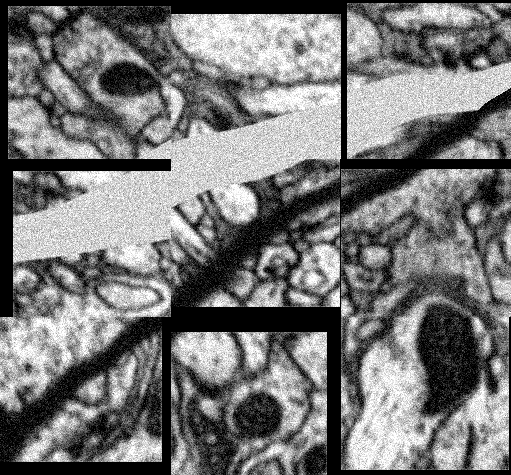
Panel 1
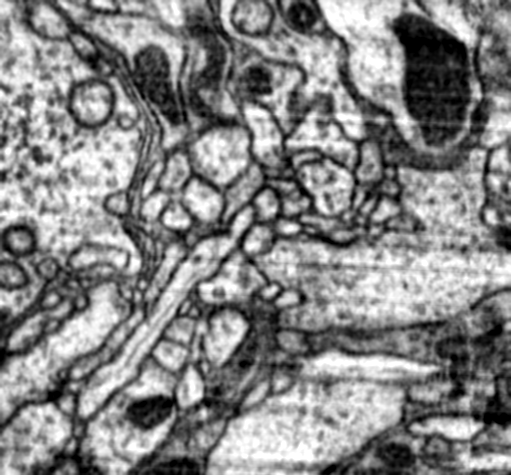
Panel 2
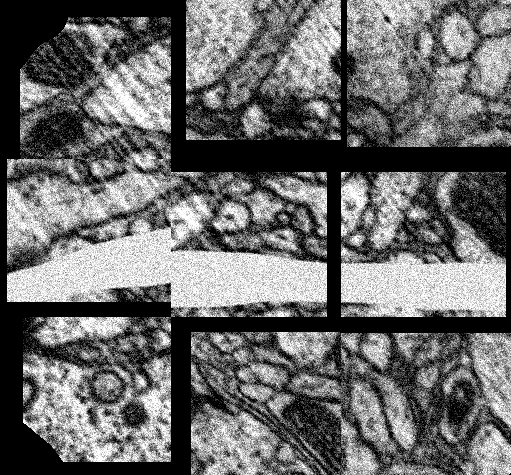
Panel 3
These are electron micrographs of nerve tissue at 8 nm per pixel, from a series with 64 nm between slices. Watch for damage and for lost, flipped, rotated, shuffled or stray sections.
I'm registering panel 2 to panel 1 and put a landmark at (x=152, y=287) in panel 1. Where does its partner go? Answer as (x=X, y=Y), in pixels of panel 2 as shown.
(x=118, y=266)

